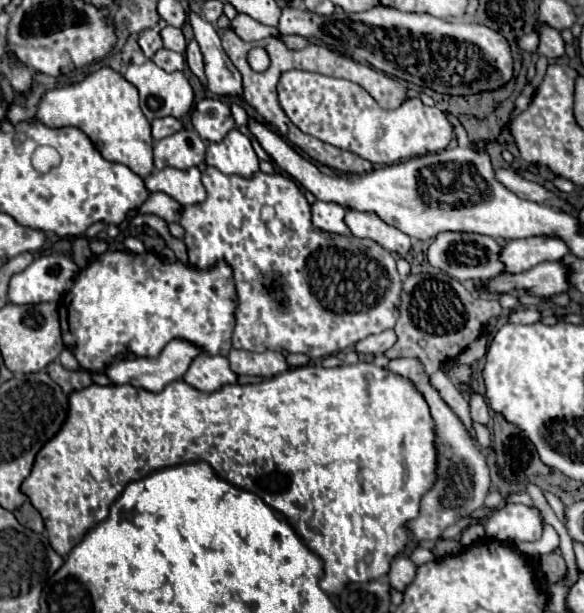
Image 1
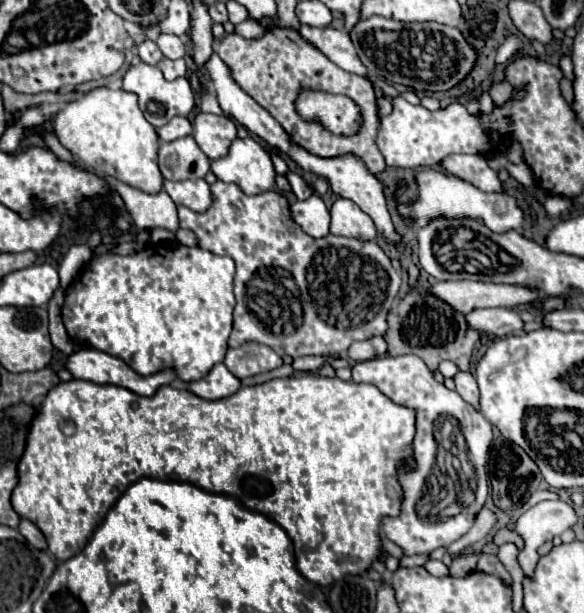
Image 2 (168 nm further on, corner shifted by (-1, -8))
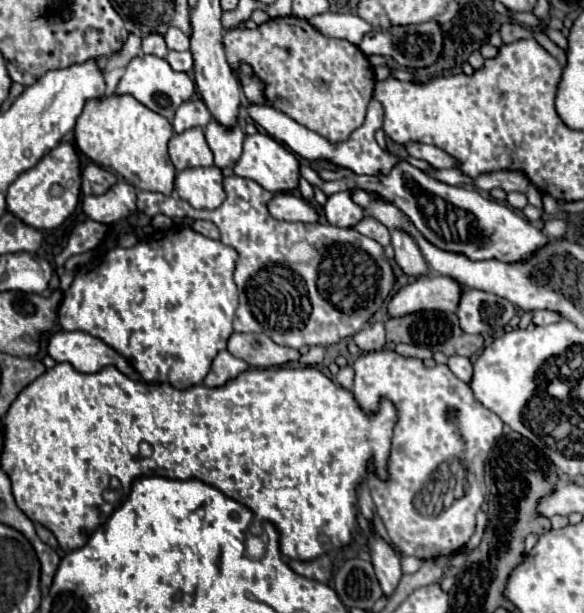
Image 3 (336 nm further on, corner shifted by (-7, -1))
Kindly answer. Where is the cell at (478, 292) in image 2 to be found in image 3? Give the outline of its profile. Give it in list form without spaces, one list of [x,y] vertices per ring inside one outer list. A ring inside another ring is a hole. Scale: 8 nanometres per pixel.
[[[428,275],[412,281],[410,285],[402,287],[396,297],[388,303],[388,313],[392,317],[402,317],[406,313],[434,309],[434,311],[456,311],[462,293],[466,291],[452,277],[444,275]]]

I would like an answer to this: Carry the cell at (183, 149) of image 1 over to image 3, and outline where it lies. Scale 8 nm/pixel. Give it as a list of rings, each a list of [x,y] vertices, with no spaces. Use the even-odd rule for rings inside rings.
[[[200,127],[174,135],[170,139],[168,151],[170,151],[170,159],[176,171],[182,171],[188,167],[212,167],[214,165],[214,157],[210,153],[210,147],[206,145],[204,131]]]

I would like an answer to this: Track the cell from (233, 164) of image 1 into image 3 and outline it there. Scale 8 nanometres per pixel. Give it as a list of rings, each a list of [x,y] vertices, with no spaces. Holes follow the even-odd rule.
[[[264,133],[246,135],[242,157],[234,165],[234,175],[252,179],[260,187],[264,187],[264,189],[268,189],[272,193],[284,193],[284,191],[296,189],[298,187],[298,177],[300,177],[296,155],[290,149],[286,149],[284,145],[280,145],[278,141],[274,141],[272,137],[264,135]]]

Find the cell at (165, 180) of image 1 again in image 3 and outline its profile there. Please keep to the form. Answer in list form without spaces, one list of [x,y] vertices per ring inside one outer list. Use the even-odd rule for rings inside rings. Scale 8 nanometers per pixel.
[[[218,167],[184,169],[176,175],[174,187],[194,209],[216,209],[226,199]]]

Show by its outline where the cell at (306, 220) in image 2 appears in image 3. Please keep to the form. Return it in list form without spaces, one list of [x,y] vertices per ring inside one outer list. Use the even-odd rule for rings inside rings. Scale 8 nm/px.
[[[276,193],[268,205],[268,211],[274,219],[282,219],[282,221],[316,223],[320,219],[314,205],[308,199],[298,197],[294,193]]]

